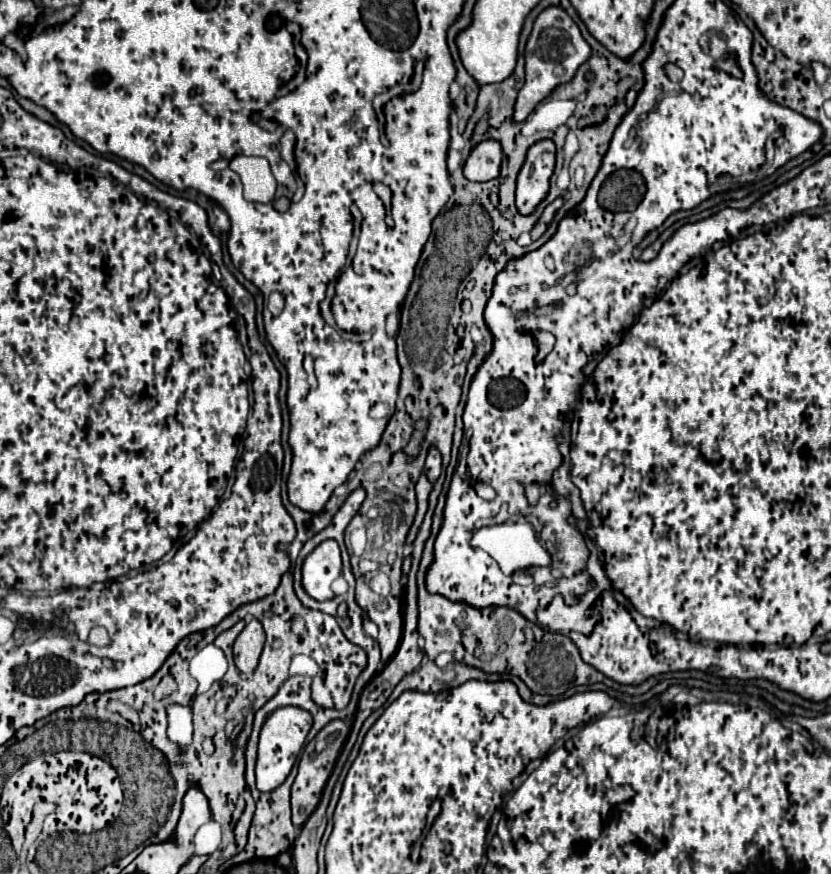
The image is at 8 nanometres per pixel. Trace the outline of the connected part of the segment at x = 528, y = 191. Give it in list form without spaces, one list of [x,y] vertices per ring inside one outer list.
[[[541,140],[527,152],[527,160],[517,178],[517,210],[523,216],[535,212],[549,192],[549,180],[555,170],[555,144]]]

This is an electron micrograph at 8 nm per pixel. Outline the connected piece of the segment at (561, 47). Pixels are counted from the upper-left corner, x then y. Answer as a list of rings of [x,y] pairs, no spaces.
[[[551,6],[543,10],[533,26],[533,32],[529,36],[527,48],[525,48],[525,84],[519,90],[519,100],[515,104],[515,122],[523,122],[533,108],[545,100],[557,86],[567,84],[573,80],[577,68],[587,62],[591,56],[591,46],[583,40],[577,24],[573,18],[557,6]]]

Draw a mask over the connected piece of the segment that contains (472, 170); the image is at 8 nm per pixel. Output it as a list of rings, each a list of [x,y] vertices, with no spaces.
[[[485,140],[471,150],[463,166],[463,174],[471,182],[489,182],[499,176],[501,160],[503,160],[501,144],[497,140]]]

